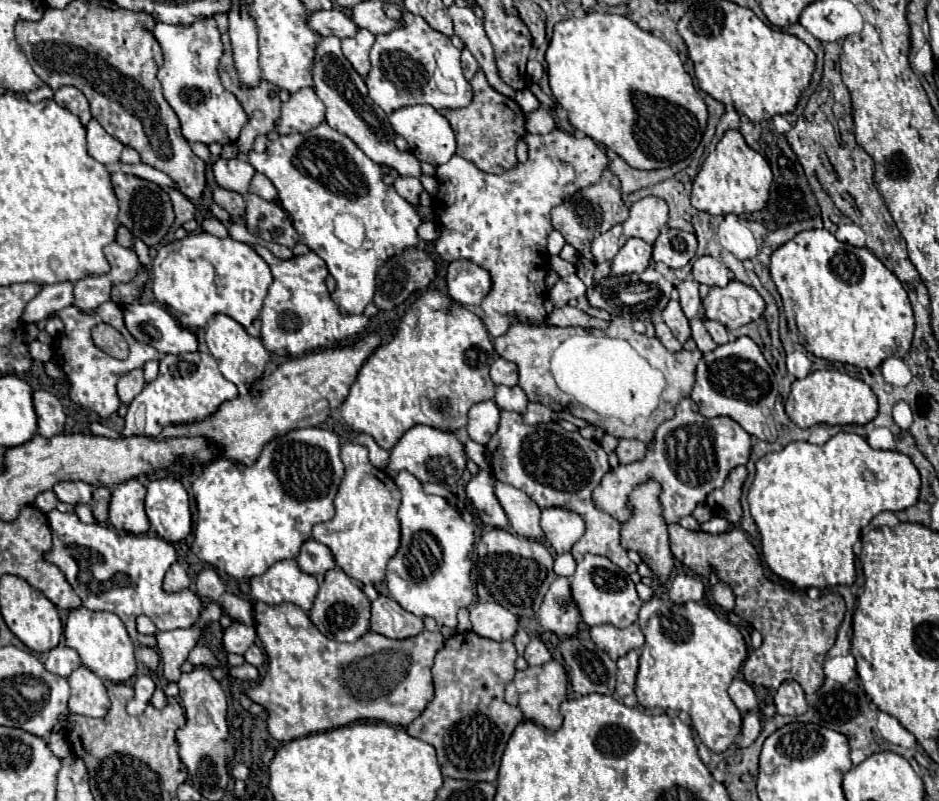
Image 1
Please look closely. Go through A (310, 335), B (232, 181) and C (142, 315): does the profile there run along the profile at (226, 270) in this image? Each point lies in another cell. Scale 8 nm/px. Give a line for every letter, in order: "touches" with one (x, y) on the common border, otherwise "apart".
A: touches (271, 274)
B: apart
C: touches (174, 316)

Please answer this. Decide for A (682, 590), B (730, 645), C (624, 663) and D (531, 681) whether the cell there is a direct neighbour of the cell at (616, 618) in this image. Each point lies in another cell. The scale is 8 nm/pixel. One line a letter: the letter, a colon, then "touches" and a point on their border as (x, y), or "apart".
A: apart
B: touches (638, 612)
C: apart
D: apart

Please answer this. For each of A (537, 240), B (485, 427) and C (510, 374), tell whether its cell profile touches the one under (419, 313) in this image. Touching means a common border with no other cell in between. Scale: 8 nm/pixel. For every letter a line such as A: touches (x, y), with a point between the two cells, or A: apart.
A: touches (484, 325)
B: touches (472, 405)
C: touches (489, 372)

